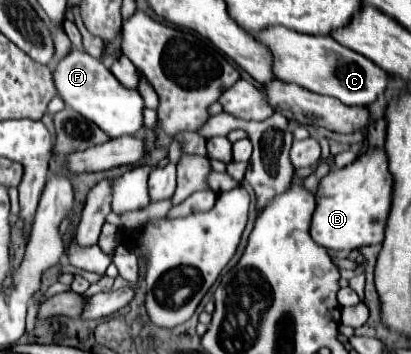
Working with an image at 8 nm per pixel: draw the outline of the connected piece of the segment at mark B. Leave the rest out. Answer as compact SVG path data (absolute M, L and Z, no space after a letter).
M369 148L345 168L333 168L321 178L315 194L315 214L311 236L327 250L355 250L371 244L381 244L391 210L391 172L387 166L385 148Z

